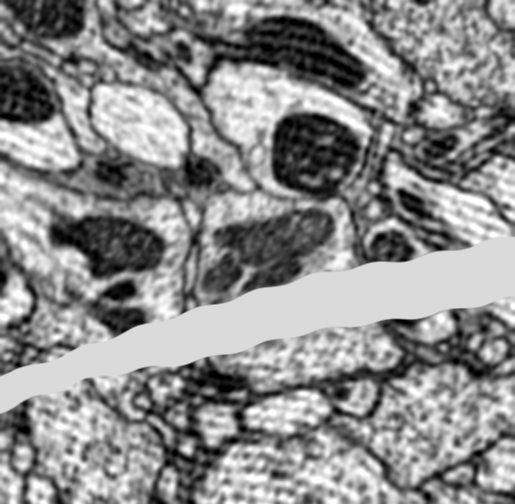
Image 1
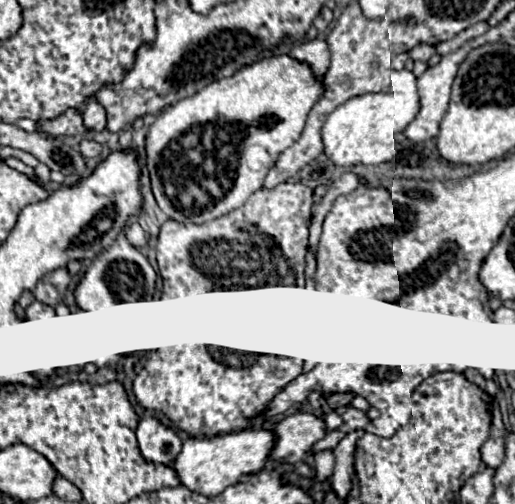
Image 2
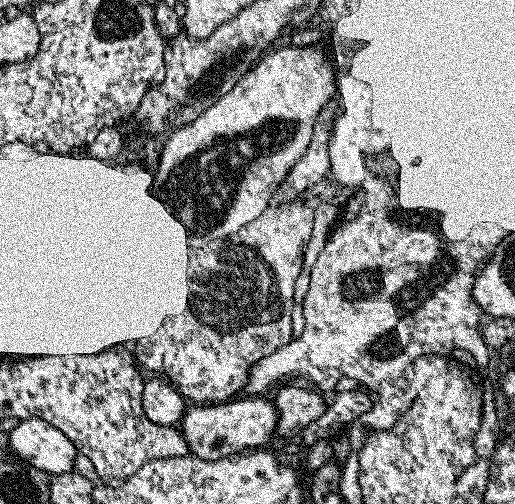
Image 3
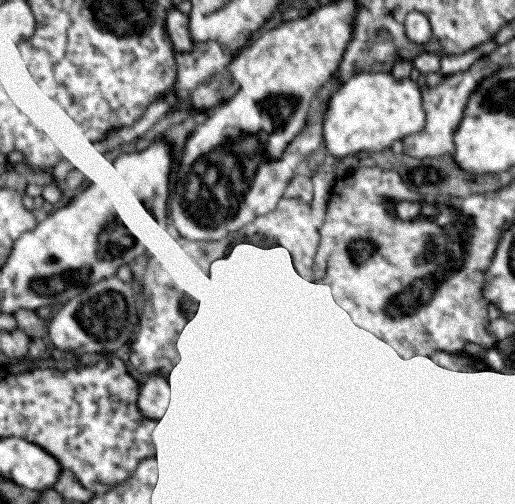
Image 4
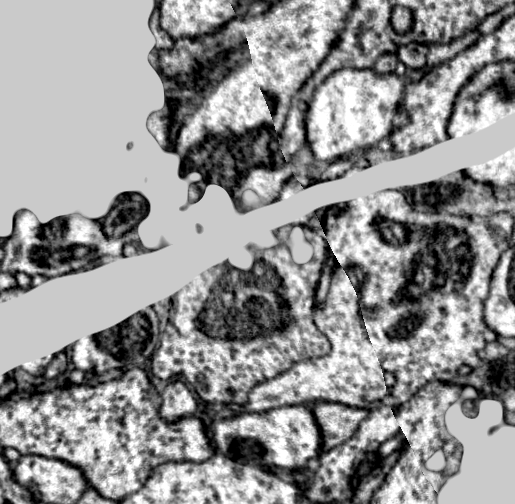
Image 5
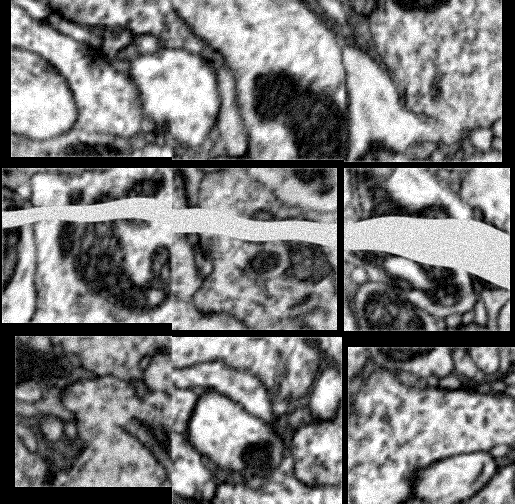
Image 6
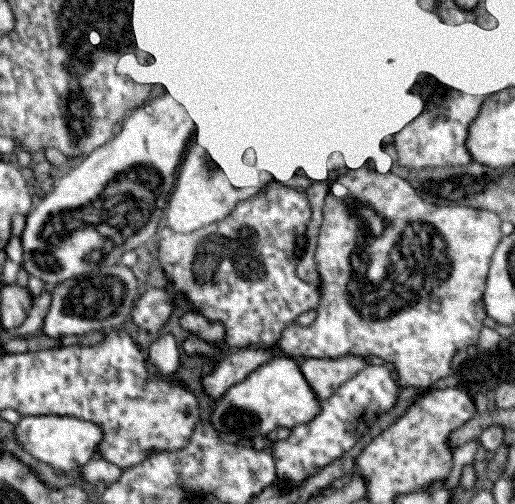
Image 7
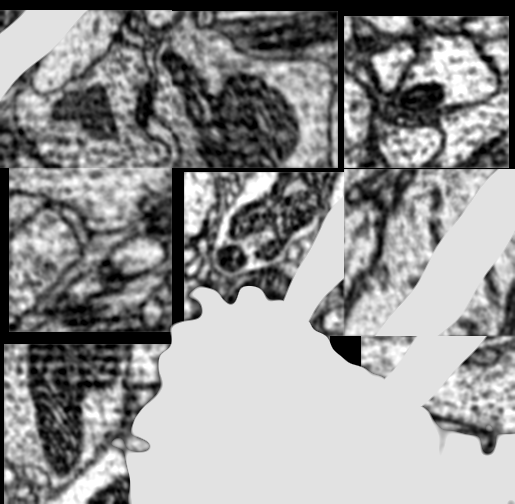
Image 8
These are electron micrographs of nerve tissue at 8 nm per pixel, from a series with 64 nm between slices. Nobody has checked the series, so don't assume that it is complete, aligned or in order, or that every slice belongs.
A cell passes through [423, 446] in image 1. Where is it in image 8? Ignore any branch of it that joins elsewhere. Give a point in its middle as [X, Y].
[496, 396]

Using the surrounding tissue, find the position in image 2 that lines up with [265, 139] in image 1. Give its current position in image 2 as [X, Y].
[249, 144]

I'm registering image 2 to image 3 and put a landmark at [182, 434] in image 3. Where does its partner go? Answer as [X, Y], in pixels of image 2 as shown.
[179, 467]

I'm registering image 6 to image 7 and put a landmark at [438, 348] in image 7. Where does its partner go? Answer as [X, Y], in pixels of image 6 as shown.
[94, 345]

